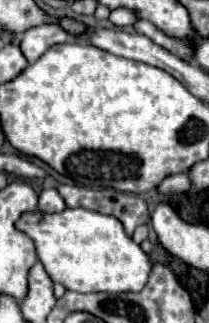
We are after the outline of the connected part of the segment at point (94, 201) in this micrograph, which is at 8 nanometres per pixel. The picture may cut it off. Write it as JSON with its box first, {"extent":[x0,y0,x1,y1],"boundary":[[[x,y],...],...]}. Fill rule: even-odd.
{"extent":[58,184,150,238],"boundary":[[[66,184],[58,186],[58,192],[68,208],[82,206],[118,218],[130,238],[134,234],[134,228],[146,224],[150,218],[146,202],[136,194],[126,194],[112,188],[90,190],[84,186],[66,186]]]}

